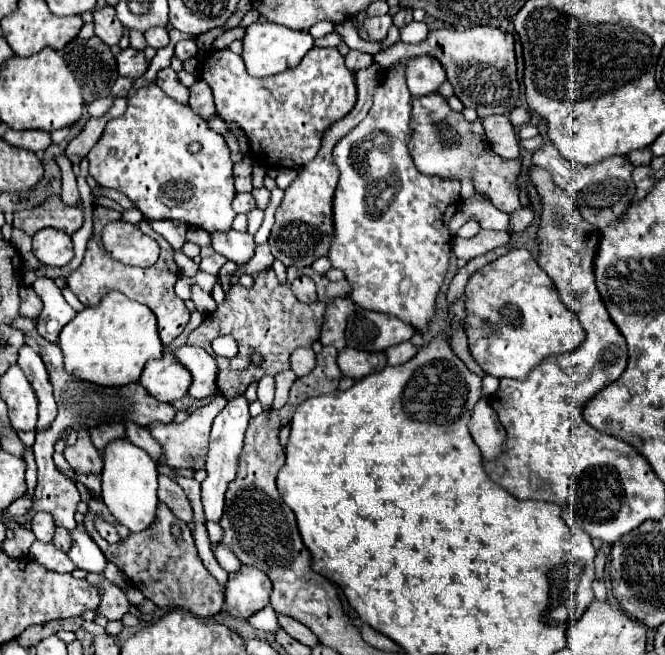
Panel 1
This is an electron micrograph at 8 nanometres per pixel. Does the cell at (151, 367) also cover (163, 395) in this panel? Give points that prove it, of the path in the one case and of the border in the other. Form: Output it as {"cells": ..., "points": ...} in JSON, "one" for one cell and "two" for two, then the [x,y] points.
{"cells":"one","points":[[154,382]]}

